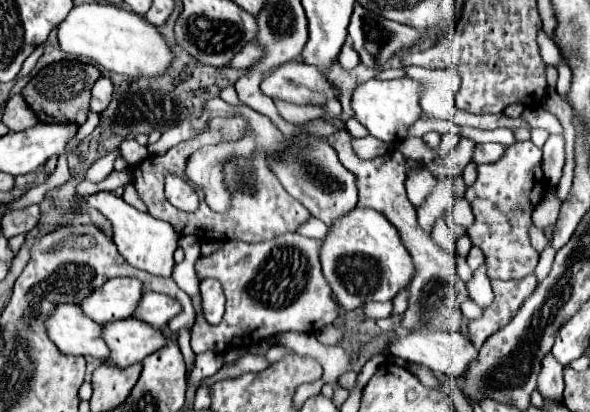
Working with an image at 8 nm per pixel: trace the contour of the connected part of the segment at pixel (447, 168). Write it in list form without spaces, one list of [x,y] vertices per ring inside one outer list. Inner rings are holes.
[[[460,139],[458,147],[442,163],[428,163],[428,169],[434,173],[434,177],[452,179],[468,165],[474,147],[476,147],[476,143],[472,143],[470,139]]]

